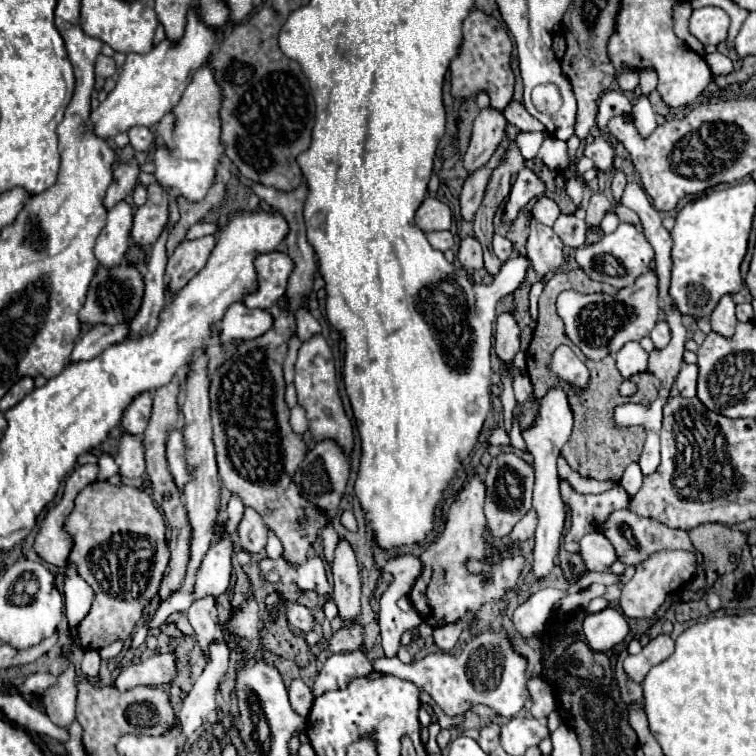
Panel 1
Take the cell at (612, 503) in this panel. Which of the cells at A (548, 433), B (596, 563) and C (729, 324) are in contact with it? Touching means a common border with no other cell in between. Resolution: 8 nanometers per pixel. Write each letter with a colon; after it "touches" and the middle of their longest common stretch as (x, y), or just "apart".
A: touches (560, 494)
B: touches (584, 536)
C: apart

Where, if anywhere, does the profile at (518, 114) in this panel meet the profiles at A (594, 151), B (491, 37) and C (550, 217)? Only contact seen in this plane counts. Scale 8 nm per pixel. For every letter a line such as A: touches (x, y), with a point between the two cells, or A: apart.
A: apart
B: touches (507, 104)
C: apart

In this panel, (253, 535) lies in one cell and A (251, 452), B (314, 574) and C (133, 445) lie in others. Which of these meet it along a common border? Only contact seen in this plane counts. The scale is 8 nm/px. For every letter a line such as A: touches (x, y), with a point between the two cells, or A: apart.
A: touches (259, 515)
B: apart
C: apart

